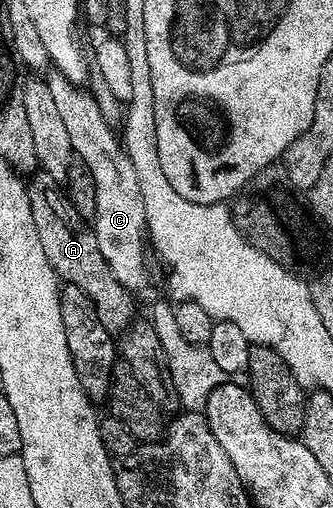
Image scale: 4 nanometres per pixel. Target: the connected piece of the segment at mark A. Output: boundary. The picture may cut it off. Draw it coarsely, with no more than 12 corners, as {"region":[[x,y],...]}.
{"region":[[26,179],[33,224],[51,267],[81,288],[93,317],[126,331],[135,314],[88,219],[64,187]]}

